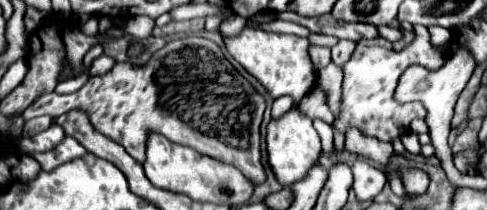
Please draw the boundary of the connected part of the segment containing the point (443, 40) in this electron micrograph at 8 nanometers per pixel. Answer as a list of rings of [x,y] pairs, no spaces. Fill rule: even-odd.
[[[431,26],[429,32],[431,32],[431,42],[433,42],[435,46],[443,46],[443,44],[447,44],[449,38],[451,38],[451,30],[447,30],[447,28]]]

